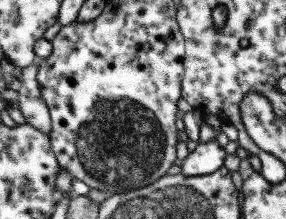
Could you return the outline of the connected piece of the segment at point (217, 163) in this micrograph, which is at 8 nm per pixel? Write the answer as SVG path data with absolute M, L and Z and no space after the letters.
M217 138L209 142L198 142L195 150L182 160L183 176L206 175L223 166L225 150L217 142Z

